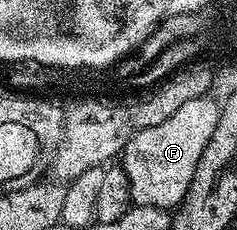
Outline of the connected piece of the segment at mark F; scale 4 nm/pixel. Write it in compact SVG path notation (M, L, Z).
M207 96L188 100L164 120L152 128L144 128L135 134L134 139L126 145L120 155L120 169L130 181L130 201L135 206L151 206L167 212L181 207L182 197L188 192L196 164L216 132L219 103Z

